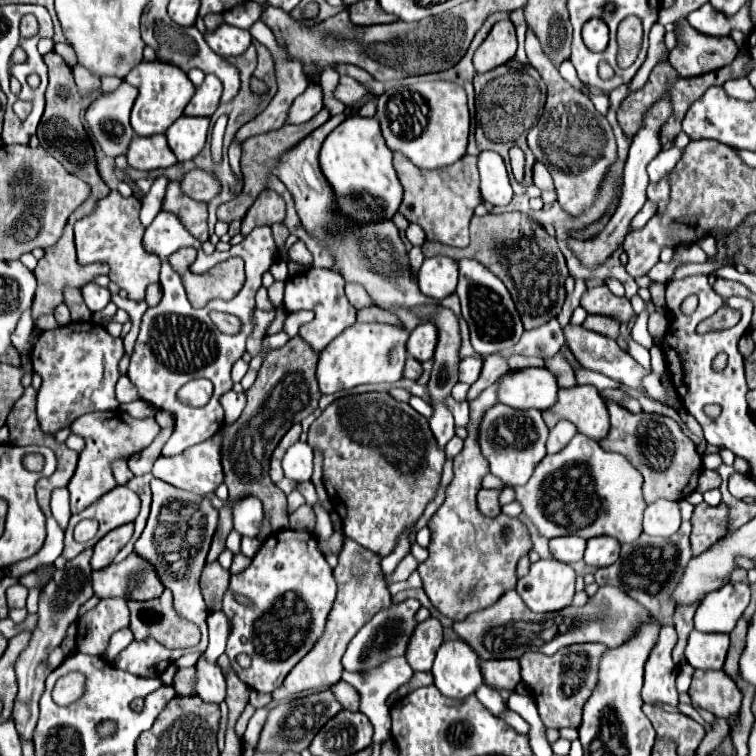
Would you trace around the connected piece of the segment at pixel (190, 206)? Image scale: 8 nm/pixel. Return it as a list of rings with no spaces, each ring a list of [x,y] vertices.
[[[180,181],[168,183],[162,209],[174,213],[190,231],[190,235],[194,235],[198,241],[208,241],[208,203],[194,201],[182,195]]]

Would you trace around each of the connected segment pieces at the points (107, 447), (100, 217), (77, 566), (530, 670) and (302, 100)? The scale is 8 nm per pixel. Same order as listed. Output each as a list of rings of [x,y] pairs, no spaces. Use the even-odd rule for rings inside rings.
[[[114,409],[114,411],[104,411],[104,413],[86,413],[86,415],[78,417],[70,429],[72,429],[72,433],[80,435],[86,441],[86,447],[78,459],[76,473],[68,485],[72,513],[80,513],[88,505],[98,501],[104,493],[108,493],[110,489],[114,489],[118,485],[112,475],[110,463],[118,457],[130,457],[130,455],[142,451],[146,445],[150,445],[152,439],[158,435],[160,425],[156,423],[154,417],[134,419],[126,411]]]
[[[116,189],[110,191],[104,199],[98,201],[98,207],[92,215],[80,219],[74,225],[76,233],[76,251],[78,263],[108,263],[110,265],[110,281],[114,281],[120,289],[128,291],[128,299],[142,301],[146,295],[146,287],[150,283],[158,283],[160,275],[160,259],[142,247],[142,223],[139,219],[141,202],[134,196],[124,199]]]
[[[84,549],[80,555],[76,555],[76,559],[70,559],[64,569],[56,569],[50,583],[40,593],[38,613],[36,613],[38,625],[32,631],[28,647],[20,653],[20,657],[14,665],[16,679],[18,679],[18,695],[14,701],[12,719],[16,723],[18,733],[24,735],[24,739],[32,739],[32,733],[34,733],[34,727],[38,721],[38,701],[40,701],[40,695],[44,693],[44,681],[50,673],[48,655],[52,653],[52,647],[58,647],[62,643],[62,639],[66,637],[68,625],[78,619],[78,607],[92,597],[90,557],[92,557],[92,549]]]
[[[580,643],[562,647],[554,655],[524,653],[520,657],[522,679],[530,685],[532,697],[538,705],[538,713],[546,727],[580,727],[582,707],[598,683],[598,665],[604,651],[606,647],[602,643]]]
[[[310,83],[308,89],[298,95],[288,111],[288,119],[286,123],[292,123],[292,125],[300,125],[300,123],[306,123],[308,119],[312,119],[320,109],[322,109],[322,89],[320,85],[316,83]]]

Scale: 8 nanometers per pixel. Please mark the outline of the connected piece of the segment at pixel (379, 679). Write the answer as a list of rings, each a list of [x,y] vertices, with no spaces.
[[[400,657],[400,659],[386,659],[384,663],[380,663],[380,667],[376,667],[376,671],[364,671],[364,673],[344,671],[342,673],[342,679],[360,691],[360,699],[362,699],[360,711],[374,725],[374,737],[372,737],[374,743],[384,743],[386,739],[390,739],[390,709],[386,705],[386,699],[390,697],[392,691],[396,691],[398,687],[402,687],[404,683],[408,683],[410,677],[412,677],[412,673],[414,671],[410,669],[410,665],[406,663],[404,657]]]

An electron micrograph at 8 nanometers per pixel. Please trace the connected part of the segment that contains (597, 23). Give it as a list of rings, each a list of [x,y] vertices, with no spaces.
[[[590,19],[582,29],[582,39],[590,51],[604,51],[608,45],[608,27],[602,19]]]

